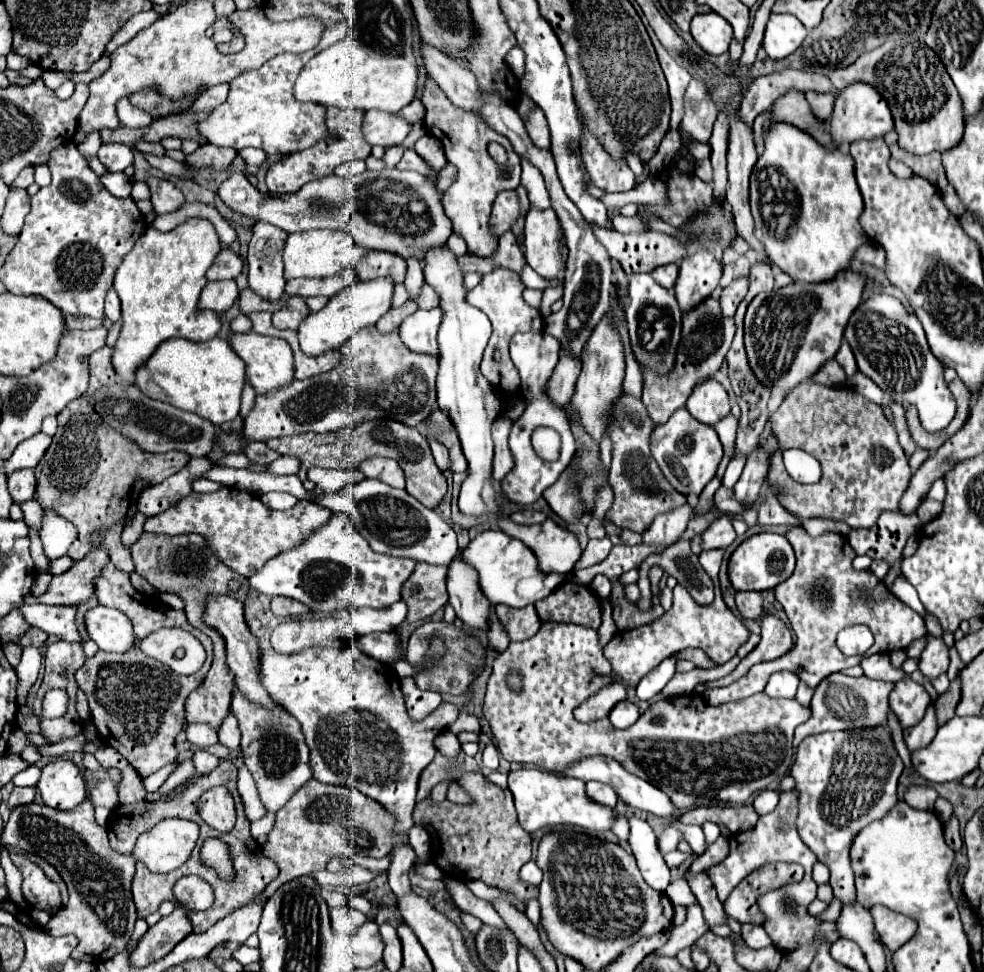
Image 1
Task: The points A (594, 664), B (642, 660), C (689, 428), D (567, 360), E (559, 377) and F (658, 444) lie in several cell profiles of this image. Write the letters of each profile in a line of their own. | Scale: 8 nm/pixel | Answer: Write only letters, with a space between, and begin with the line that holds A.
A
B
C F
D E

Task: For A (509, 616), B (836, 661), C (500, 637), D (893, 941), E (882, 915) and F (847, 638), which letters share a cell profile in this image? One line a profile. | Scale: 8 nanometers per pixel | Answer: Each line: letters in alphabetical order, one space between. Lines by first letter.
A
B
C
D E
F

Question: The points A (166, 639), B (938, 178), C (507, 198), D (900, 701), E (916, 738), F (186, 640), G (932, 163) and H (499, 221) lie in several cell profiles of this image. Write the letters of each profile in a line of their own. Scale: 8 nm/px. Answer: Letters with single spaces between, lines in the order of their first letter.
A F
B G
C H
D
E

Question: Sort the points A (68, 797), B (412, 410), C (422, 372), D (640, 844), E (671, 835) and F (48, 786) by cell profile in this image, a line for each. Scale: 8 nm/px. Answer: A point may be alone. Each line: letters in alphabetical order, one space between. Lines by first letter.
A F
B C
D
E

